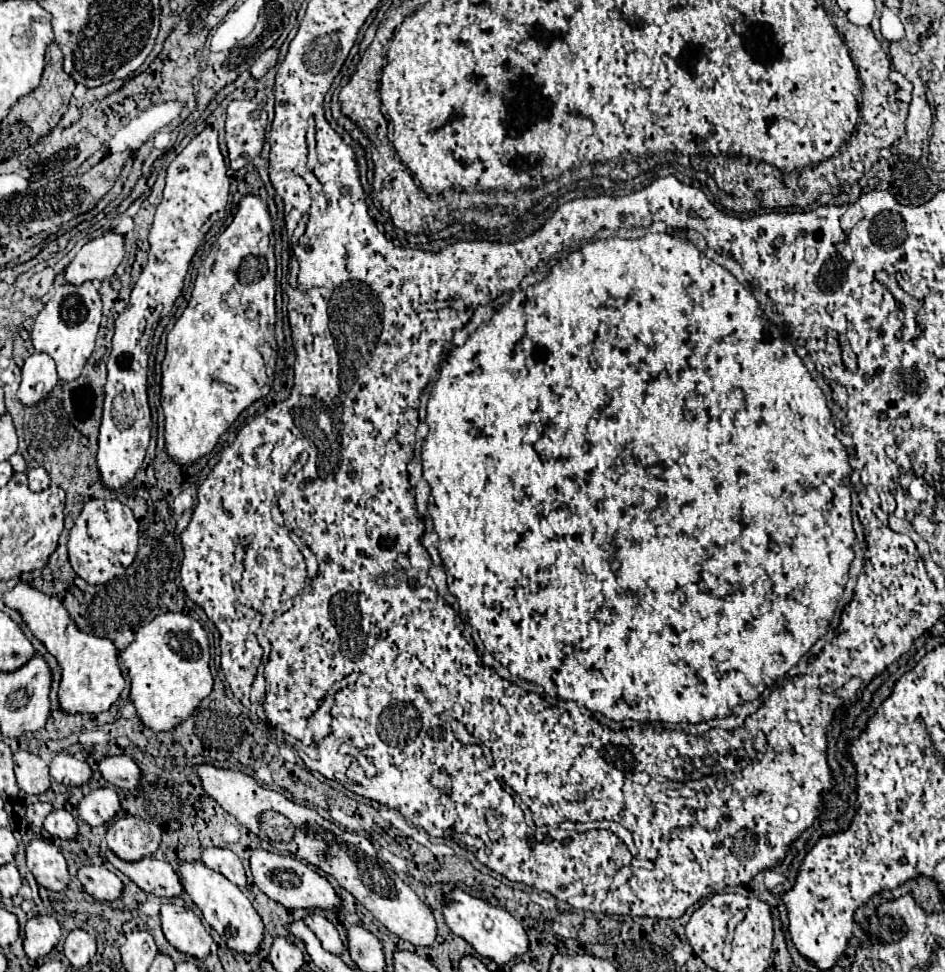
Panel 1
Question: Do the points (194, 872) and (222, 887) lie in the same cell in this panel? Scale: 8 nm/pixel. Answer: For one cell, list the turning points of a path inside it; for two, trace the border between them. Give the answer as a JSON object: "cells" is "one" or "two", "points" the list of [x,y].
{"cells":"one","points":[[208,880]]}

